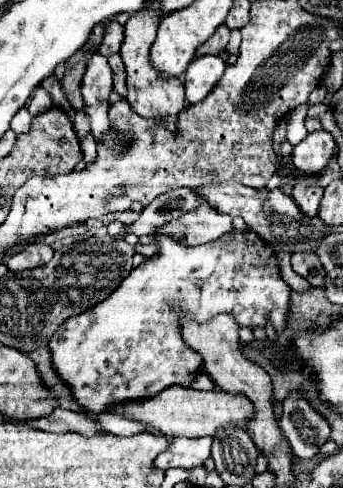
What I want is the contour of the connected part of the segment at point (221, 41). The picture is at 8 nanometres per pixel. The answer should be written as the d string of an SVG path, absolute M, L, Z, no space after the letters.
M222 23L222 25L218 27L218 31L216 31L216 33L206 41L206 43L202 43L202 45L198 47L196 55L222 53L222 51L226 49L226 45L228 45L228 39L230 39L230 29L226 27L226 23Z

